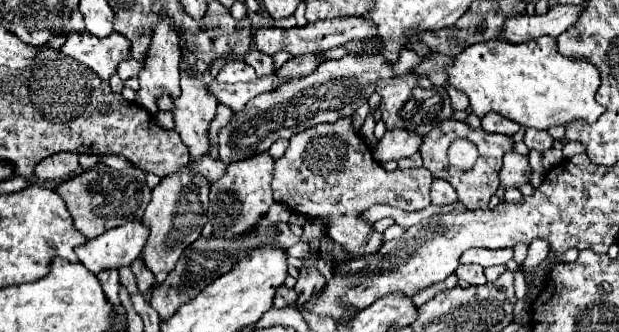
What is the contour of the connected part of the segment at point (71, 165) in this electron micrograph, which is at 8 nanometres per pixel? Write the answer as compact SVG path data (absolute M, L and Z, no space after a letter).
M61 152L61 154L53 154L45 160L41 160L41 164L35 166L33 176L41 178L43 182L51 182L51 180L65 180L71 174L75 174L75 170L79 168L77 162L77 154L71 152Z

